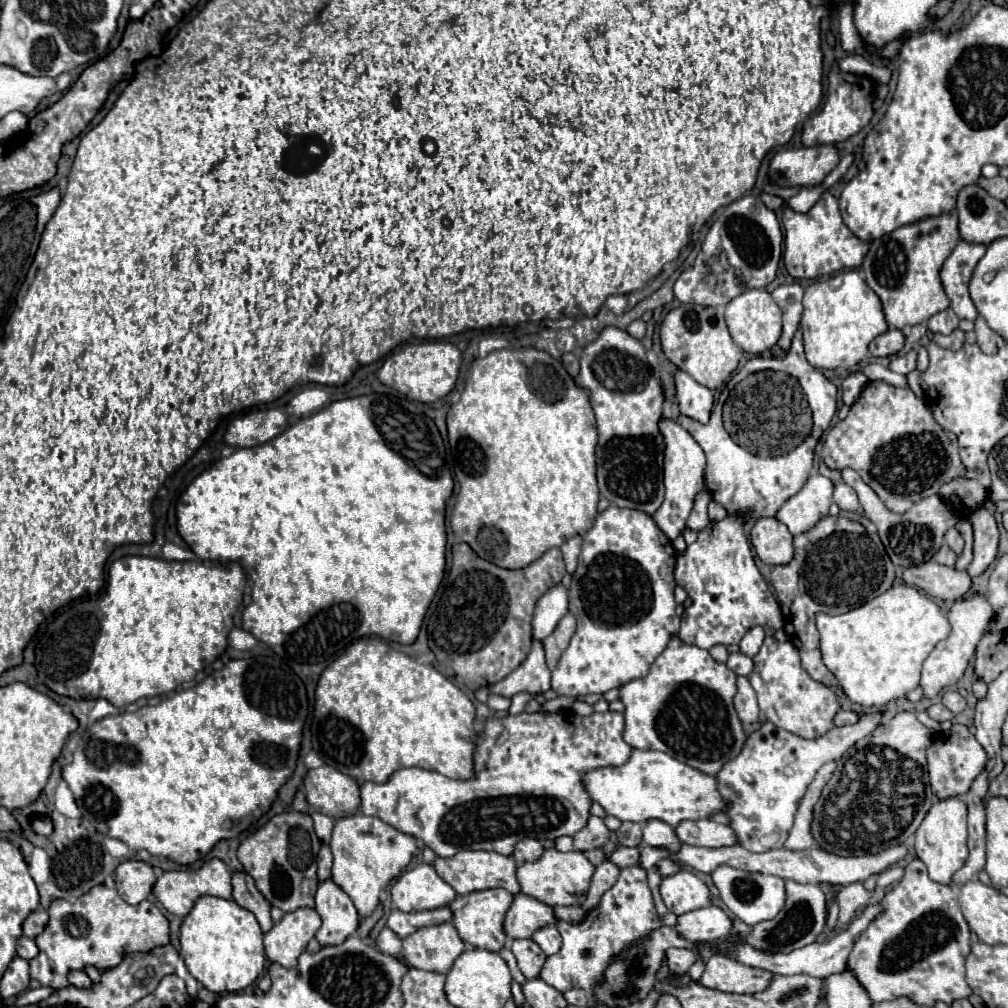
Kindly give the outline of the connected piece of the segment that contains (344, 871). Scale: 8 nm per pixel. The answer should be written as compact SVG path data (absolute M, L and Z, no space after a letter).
M358 811L350 817L342 817L336 821L330 847L334 853L332 865L334 883L340 885L350 895L360 917L368 917L378 905L380 891L392 879L396 879L414 857L416 839L408 833L394 829L392 825L384 823L378 817L366 817Z

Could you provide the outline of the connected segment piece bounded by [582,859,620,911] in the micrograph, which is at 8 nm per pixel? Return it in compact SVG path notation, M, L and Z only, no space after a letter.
M608 859L596 867L596 871L592 875L592 881L590 881L590 889L588 889L588 899L582 905L584 911L590 911L598 903L602 893L614 885L618 875L620 875L620 869L614 863L610 863Z

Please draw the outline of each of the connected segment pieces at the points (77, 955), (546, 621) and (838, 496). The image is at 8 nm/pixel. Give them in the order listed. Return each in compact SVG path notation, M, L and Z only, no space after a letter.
M96 885L76 901L54 899L48 907L50 921L46 929L34 939L40 953L30 959L30 977L52 989L70 987L68 973L84 971L86 965L94 965L100 971L108 971L126 955L138 951L152 951L170 943L170 923L152 901L140 905L128 905L116 889Z
M562 583L548 589L536 603L534 619L532 619L532 635L536 639L548 637L556 623L566 615L568 611L568 591Z
M838 483L834 487L834 501L842 511L858 511L858 495L846 483Z

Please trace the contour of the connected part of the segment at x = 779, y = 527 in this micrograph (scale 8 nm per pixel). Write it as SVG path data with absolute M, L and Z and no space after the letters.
M776 517L758 519L750 531L750 541L756 555L768 565L784 565L794 555L792 535Z

